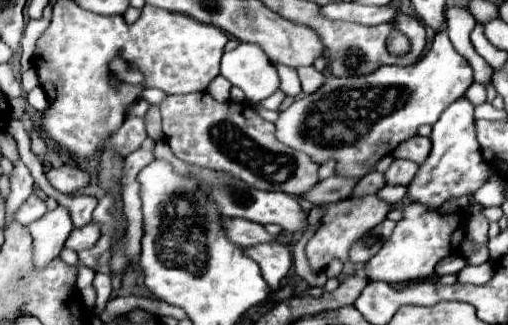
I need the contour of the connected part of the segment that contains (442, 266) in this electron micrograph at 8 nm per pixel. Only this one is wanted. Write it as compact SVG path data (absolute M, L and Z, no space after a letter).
M450 254L449 256L442 259L435 267L435 274L438 276L444 276L448 274L454 274L461 271L467 262L461 258L458 254Z

